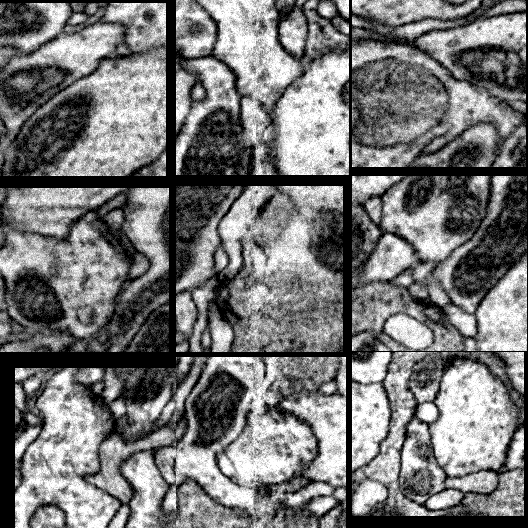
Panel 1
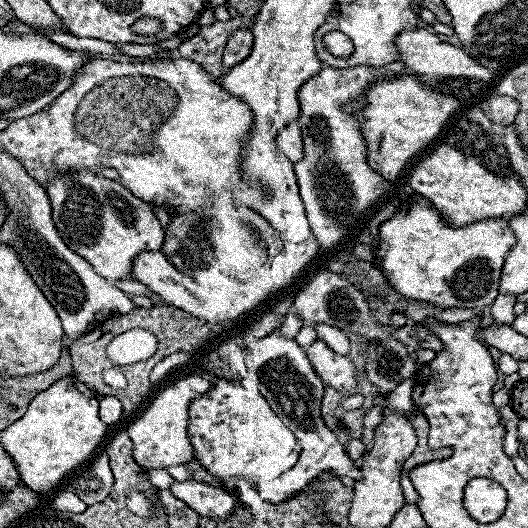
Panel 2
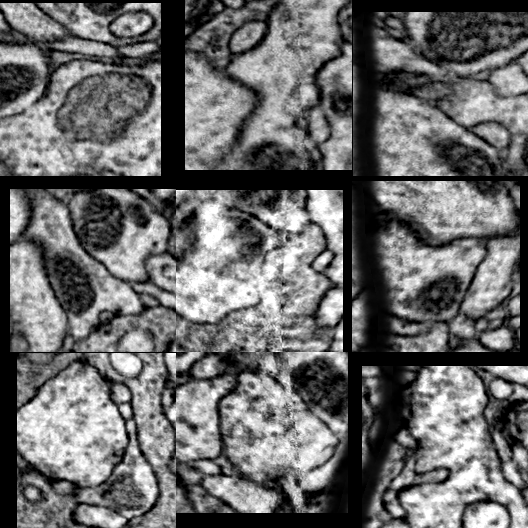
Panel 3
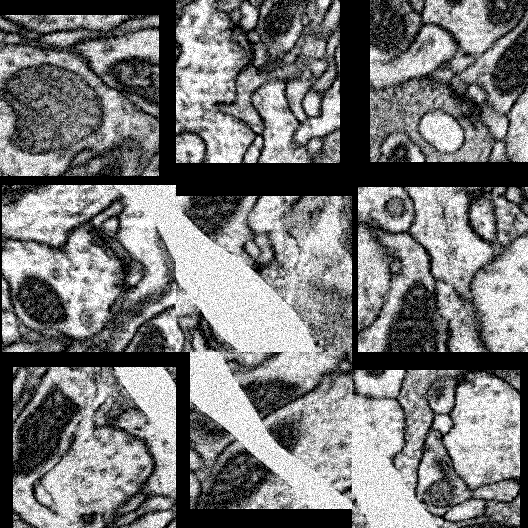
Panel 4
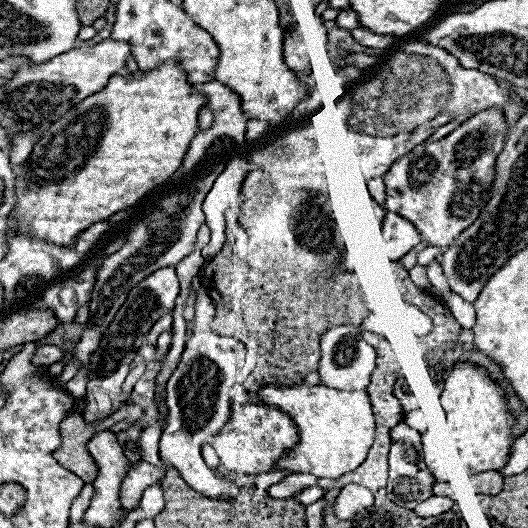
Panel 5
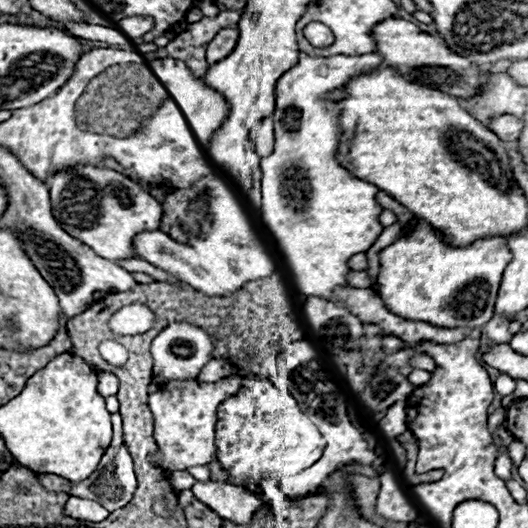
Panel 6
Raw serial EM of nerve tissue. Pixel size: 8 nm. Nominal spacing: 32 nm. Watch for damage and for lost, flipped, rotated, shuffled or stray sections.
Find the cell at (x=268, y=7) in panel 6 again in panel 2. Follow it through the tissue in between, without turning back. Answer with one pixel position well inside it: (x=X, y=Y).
(x=284, y=56)

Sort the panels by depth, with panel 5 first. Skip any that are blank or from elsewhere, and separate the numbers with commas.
5, 1, 4, 2, 6, 3

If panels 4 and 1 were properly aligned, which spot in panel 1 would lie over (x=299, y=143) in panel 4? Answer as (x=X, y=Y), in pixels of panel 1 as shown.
(x=171, y=507)

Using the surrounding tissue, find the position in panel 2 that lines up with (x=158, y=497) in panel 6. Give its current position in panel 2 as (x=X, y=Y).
(x=135, y=494)

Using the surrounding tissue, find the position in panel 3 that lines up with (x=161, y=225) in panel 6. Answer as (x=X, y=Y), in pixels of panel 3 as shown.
(x=169, y=247)

